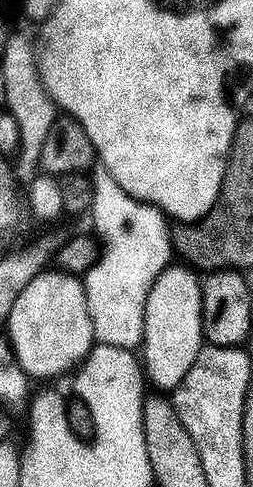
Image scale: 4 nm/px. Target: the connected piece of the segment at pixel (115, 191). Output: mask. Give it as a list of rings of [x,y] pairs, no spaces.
[[[94,162],[89,178],[92,187],[89,216],[94,234],[103,237],[100,255],[83,275],[94,340],[102,345],[135,349],[142,344],[144,307],[150,289],[173,259],[171,227],[160,208],[127,195],[105,164]]]

